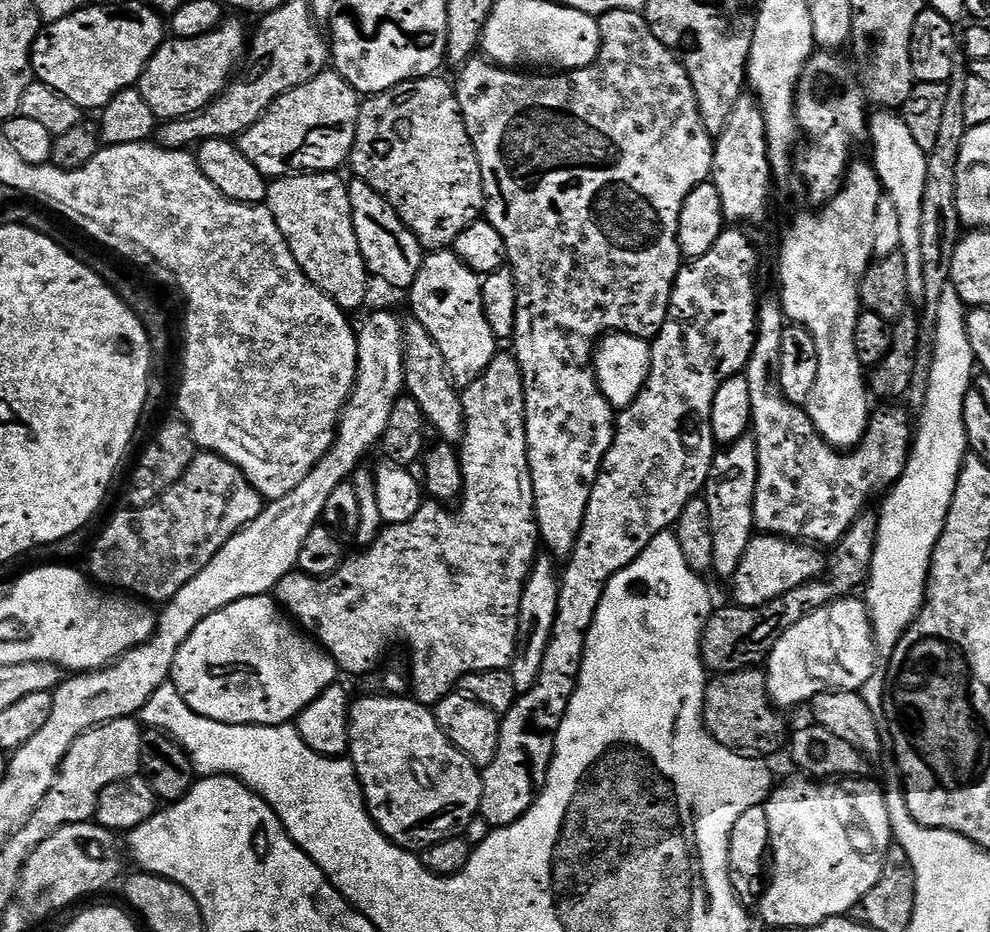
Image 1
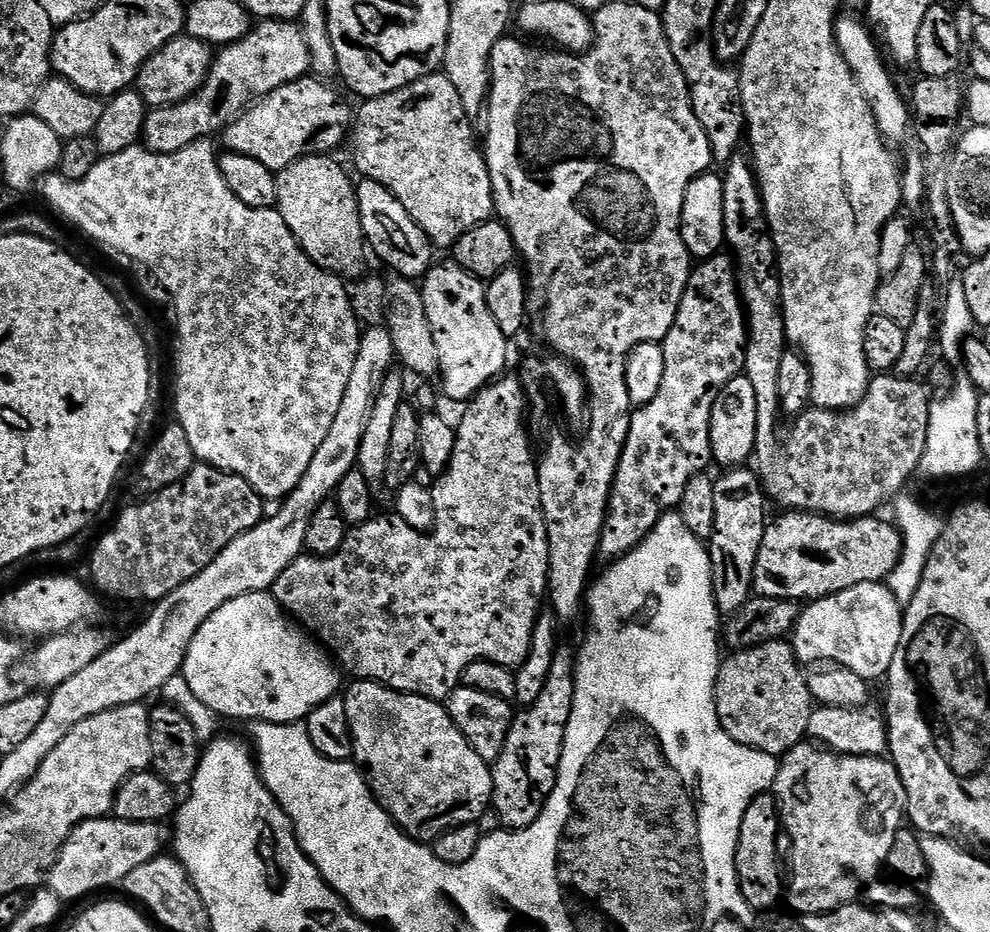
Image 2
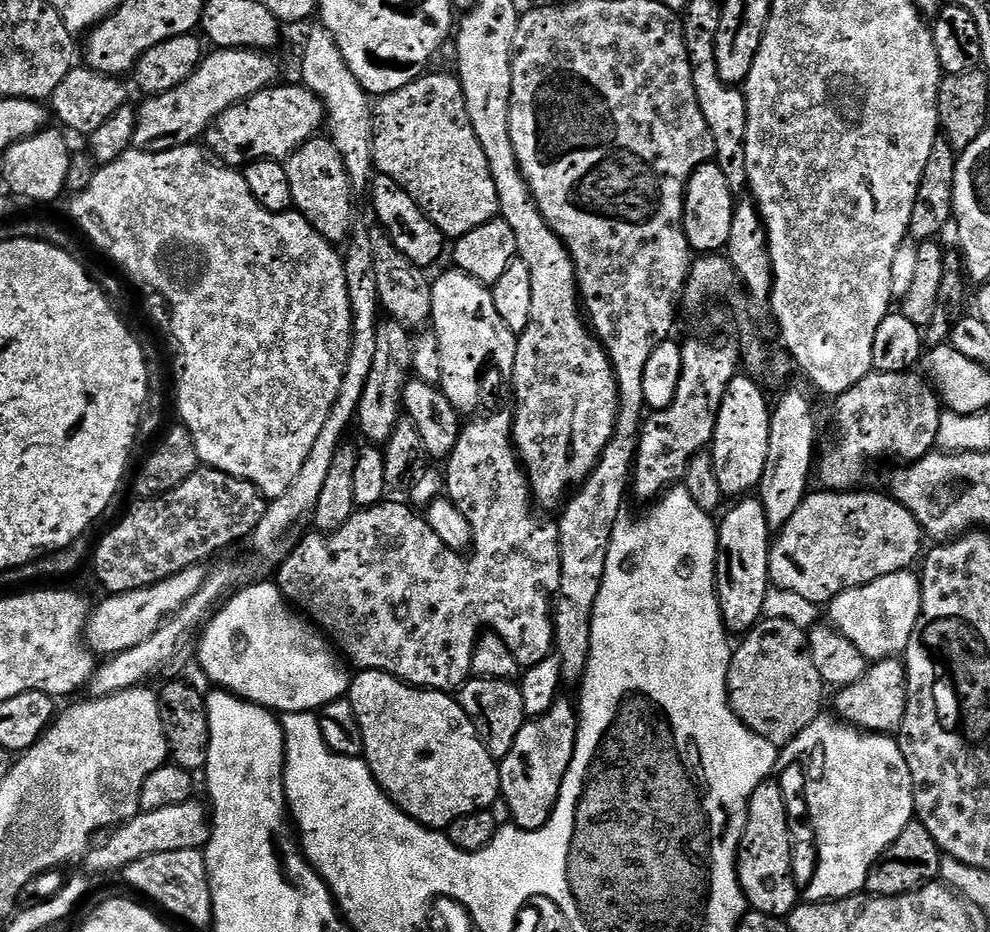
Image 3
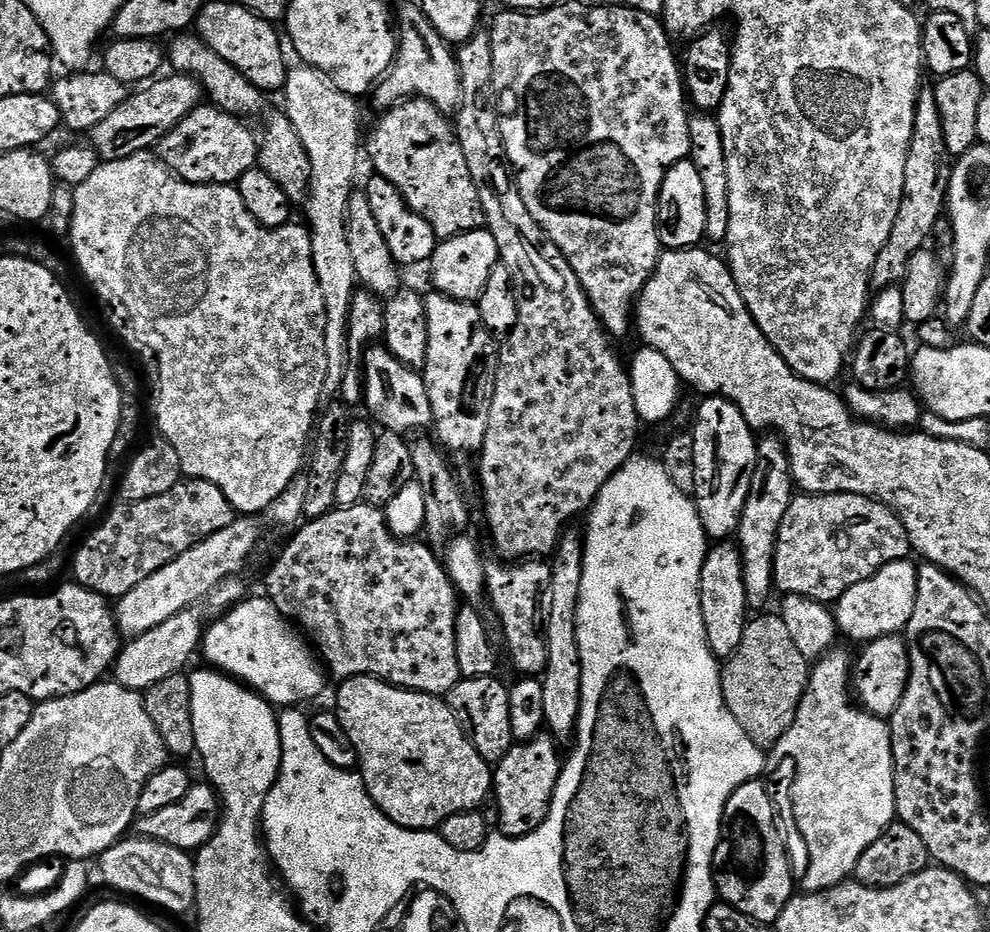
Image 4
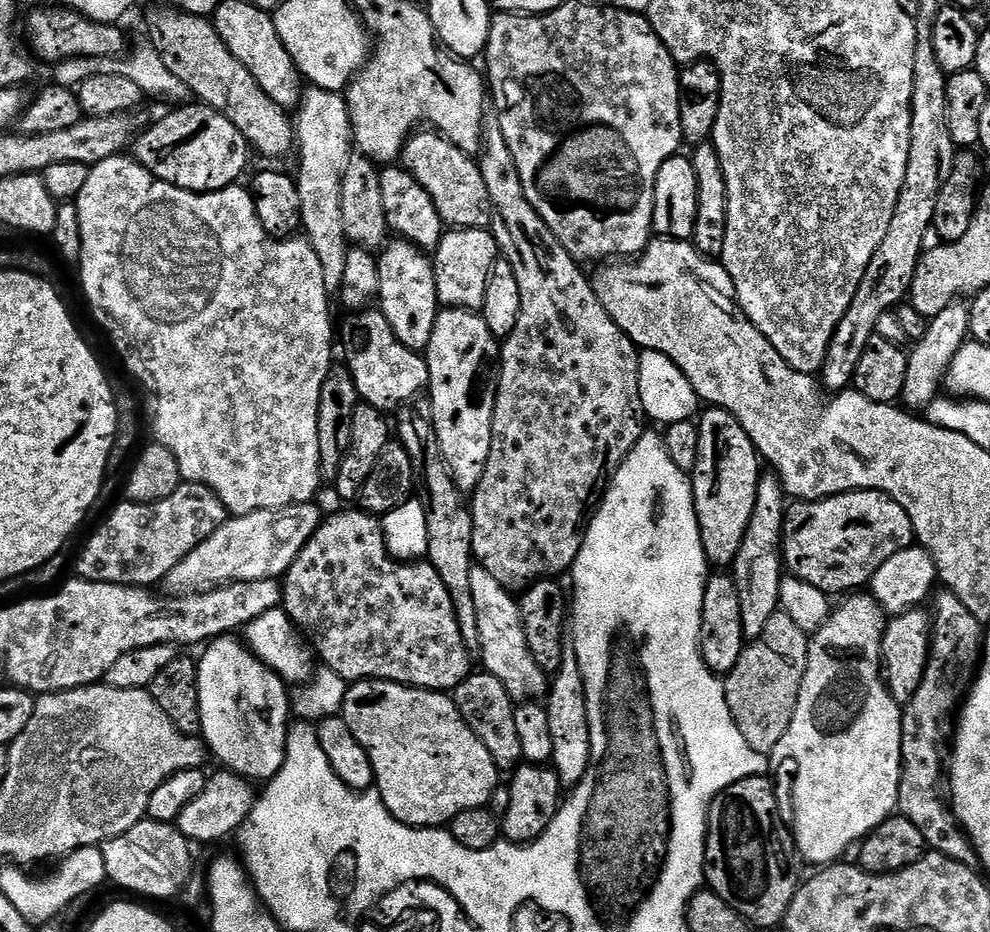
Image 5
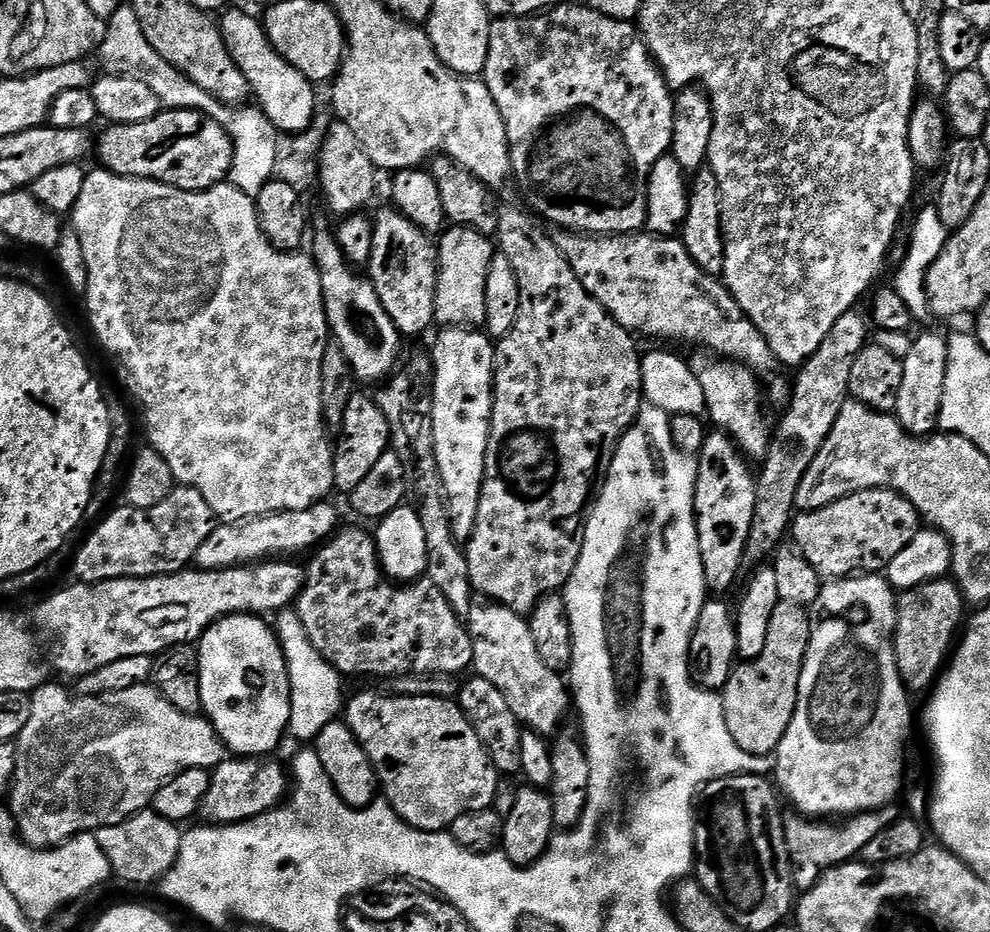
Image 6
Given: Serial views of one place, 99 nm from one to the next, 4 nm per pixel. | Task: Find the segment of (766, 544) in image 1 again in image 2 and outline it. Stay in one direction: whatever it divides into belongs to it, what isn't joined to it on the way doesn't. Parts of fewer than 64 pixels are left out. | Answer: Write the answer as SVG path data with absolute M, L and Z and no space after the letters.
M785 511L776 521L769 523L764 530L762 546L758 550L758 562L754 566L754 592L757 597L768 596L771 600L795 600L811 602L824 596L837 596L850 586L862 582L878 584L887 581L894 566L900 561L903 544L900 530L895 523L876 520L875 515L858 520L837 520L826 516L814 516L810 512Z

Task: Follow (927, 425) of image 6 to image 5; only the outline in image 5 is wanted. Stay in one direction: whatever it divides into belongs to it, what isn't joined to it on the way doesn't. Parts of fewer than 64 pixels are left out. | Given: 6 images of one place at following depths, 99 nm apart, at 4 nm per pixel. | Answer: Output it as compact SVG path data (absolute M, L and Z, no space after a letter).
M962 302L950 305L937 316L927 321L925 336L915 341L908 352L908 369L906 370L906 386L902 397L902 404L908 410L924 410L942 392L942 381L948 372L950 362L954 362L954 354L970 336L970 311Z

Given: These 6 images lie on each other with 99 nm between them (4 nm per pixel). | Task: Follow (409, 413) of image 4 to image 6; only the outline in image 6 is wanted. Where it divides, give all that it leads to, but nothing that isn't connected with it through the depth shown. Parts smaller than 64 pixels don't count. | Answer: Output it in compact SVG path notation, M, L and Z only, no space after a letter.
M320 220L317 224L315 221L310 248L311 244L310 255L315 260L322 278L322 298L331 339L342 346L342 352L346 354L357 381L364 383L365 380L368 384L374 383L375 380L387 381L397 371L398 361L401 359L402 337L394 326L390 314L386 314L386 306L382 306L378 290L374 290L372 281L367 275L361 274L347 260L337 233L332 228L328 229L326 221Z

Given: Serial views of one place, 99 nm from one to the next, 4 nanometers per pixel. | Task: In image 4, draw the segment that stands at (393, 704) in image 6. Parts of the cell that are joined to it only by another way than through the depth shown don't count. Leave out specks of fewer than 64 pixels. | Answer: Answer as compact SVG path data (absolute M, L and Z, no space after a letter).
M351 676L349 680L343 681L339 685L341 688L336 692L336 705L334 711L338 722L342 722L342 730L350 738L358 757L358 768L362 773L365 789L370 794L370 798L375 802L384 813L394 821L398 826L403 828L415 828L417 830L436 830L439 829L446 818L450 818L459 812L470 812L481 807L480 803L484 799L489 799L490 793L494 788L494 772L474 750L474 746L469 742L468 736L464 733L464 727L457 722L456 716L448 707L447 703L439 696L431 696L425 692L411 692L408 688L398 688L394 684L387 684L384 680L378 680L375 676Z

